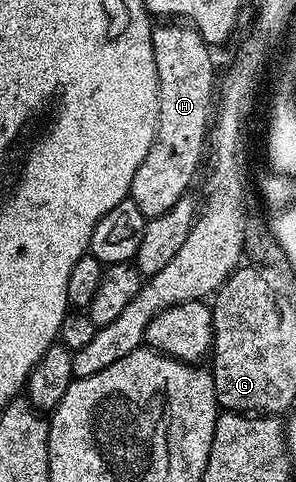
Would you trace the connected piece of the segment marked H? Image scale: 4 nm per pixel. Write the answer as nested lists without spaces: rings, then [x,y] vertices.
[[[158,23],[153,26],[152,51],[158,80],[158,122],[156,135],[144,163],[132,175],[129,200],[140,207],[148,219],[164,215],[187,194],[198,163],[208,147],[208,128],[212,123],[212,100],[216,95],[211,46],[189,23]]]

